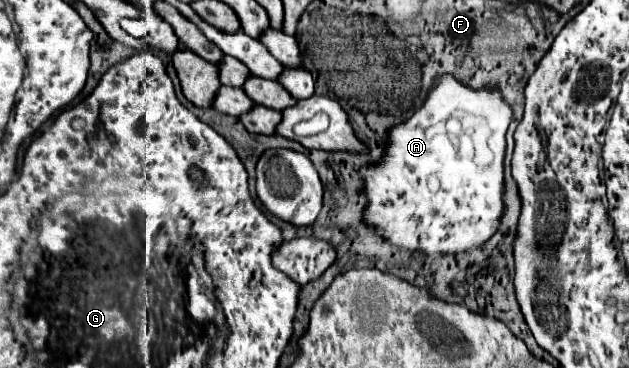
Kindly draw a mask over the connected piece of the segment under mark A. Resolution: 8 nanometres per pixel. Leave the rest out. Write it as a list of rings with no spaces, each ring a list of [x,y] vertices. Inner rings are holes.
[[[442,75],[438,77],[438,83],[436,87],[430,91],[428,99],[424,101],[424,105],[414,111],[414,115],[404,121],[402,125],[396,125],[388,139],[386,139],[386,157],[378,163],[378,165],[370,165],[368,169],[362,171],[364,175],[364,183],[366,183],[366,197],[368,197],[368,207],[366,207],[366,223],[370,223],[372,227],[378,229],[378,233],[394,243],[394,245],[400,245],[408,251],[418,251],[422,249],[424,253],[428,255],[444,255],[444,253],[464,253],[468,249],[478,249],[484,241],[490,239],[490,235],[494,235],[496,227],[498,227],[498,219],[502,215],[502,179],[504,179],[504,167],[502,167],[502,161],[504,161],[504,149],[506,149],[506,129],[508,129],[508,123],[512,121],[512,109],[510,105],[502,99],[502,95],[496,91],[496,89],[480,89],[480,91],[474,91],[470,87],[464,87],[460,81],[456,81],[454,77],[450,75]]]

